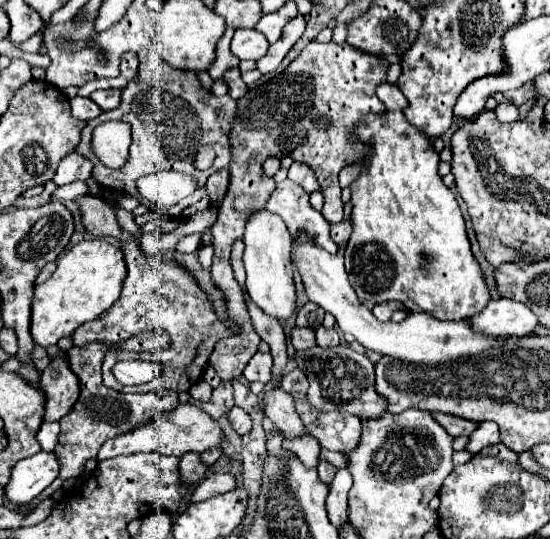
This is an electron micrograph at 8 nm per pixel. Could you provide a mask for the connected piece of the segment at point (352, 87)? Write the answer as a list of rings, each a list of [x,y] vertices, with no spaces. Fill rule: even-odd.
[[[310,42],[282,74],[256,86],[238,100],[238,120],[232,126],[232,146],[244,148],[244,152],[232,160],[230,188],[218,208],[218,220],[212,226],[212,282],[224,296],[228,318],[232,318],[240,330],[238,338],[226,338],[222,343],[218,341],[210,354],[208,364],[222,380],[234,380],[242,376],[244,366],[252,354],[256,354],[260,344],[260,336],[254,332],[248,306],[244,302],[246,292],[234,278],[230,246],[244,234],[250,214],[266,206],[276,187],[274,179],[265,176],[262,162],[268,156],[284,156],[286,152],[290,158],[310,166],[320,184],[320,192],[324,194],[322,216],[328,222],[340,222],[344,216],[344,204],[338,172],[346,164],[356,162],[366,152],[360,140],[352,140],[352,132],[356,130],[358,122],[368,114],[386,112],[384,102],[380,102],[376,96],[376,88],[386,82],[388,66],[390,62],[386,58],[364,54],[346,42]]]

